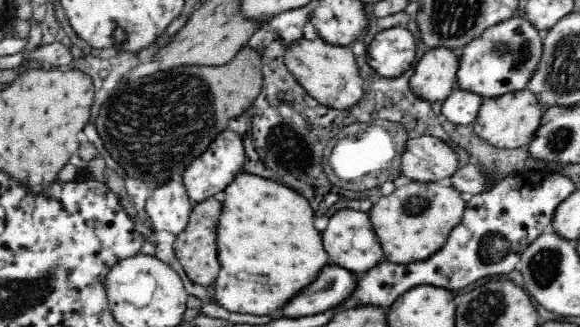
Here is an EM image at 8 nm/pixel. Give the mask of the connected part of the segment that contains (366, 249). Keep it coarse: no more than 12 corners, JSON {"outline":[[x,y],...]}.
{"outline":[[345,209],[323,231],[329,259],[369,271],[383,257],[371,217]]}

